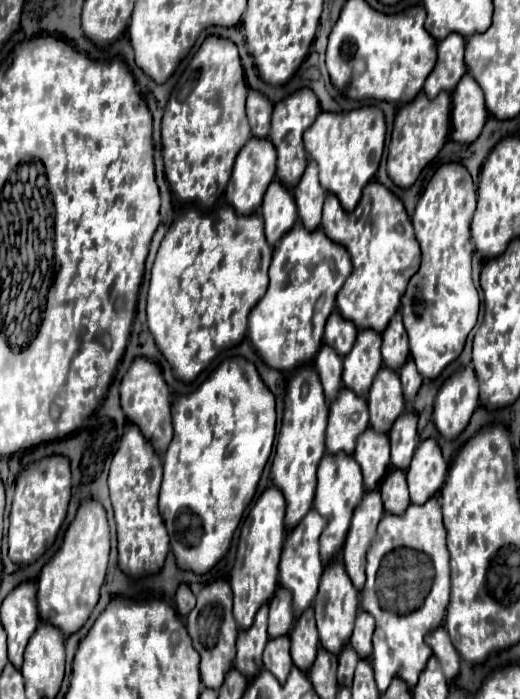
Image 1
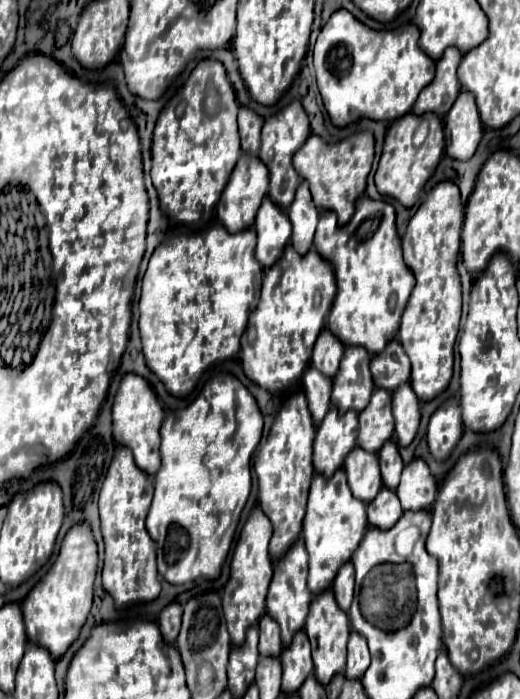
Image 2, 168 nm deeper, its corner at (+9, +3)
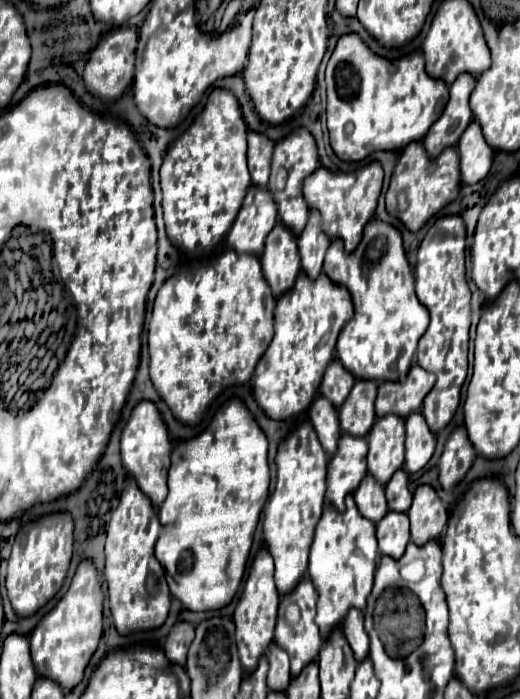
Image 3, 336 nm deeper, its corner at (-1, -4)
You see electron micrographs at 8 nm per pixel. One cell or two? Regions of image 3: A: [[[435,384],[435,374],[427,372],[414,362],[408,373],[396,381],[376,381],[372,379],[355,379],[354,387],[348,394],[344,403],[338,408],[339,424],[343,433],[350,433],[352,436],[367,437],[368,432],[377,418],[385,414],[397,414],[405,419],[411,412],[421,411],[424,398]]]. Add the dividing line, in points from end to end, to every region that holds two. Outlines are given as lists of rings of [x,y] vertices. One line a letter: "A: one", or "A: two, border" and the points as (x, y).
A: two, border (379, 381), (374, 401), (374, 411), (377, 417)

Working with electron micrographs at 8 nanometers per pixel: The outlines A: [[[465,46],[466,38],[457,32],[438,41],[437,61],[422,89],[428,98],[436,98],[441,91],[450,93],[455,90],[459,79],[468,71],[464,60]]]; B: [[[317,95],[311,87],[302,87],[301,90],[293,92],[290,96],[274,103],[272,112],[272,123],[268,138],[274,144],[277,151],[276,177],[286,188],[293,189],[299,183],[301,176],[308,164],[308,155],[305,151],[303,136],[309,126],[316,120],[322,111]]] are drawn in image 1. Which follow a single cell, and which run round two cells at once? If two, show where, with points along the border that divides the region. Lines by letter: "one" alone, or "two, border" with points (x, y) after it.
A: one
B: one

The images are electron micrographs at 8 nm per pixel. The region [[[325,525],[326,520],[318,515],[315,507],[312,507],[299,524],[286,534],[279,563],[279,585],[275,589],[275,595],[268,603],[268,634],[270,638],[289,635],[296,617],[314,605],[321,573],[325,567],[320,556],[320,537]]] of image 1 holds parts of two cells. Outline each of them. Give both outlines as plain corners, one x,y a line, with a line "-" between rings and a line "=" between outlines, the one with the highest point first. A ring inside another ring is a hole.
312,507
299,524
288,531
282,546
278,583
291,592
293,611
296,617
299,617
302,612
314,605
321,573
323,573
325,567
320,556
320,537
325,525
326,520
318,515
315,507
=
280,584
275,589
275,595
268,603
268,634
270,638
289,635
296,616
293,611
293,596
289,590

